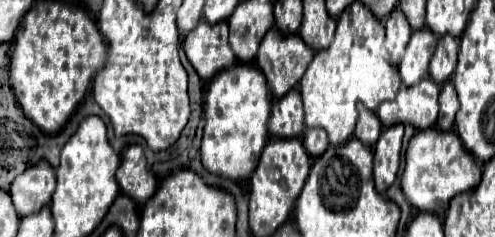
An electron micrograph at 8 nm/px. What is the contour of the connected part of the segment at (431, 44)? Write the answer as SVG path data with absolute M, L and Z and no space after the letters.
M421 28L411 34L411 40L405 48L405 56L399 64L399 74L405 86L417 84L423 76L427 76L429 58L437 46L437 34L429 28Z

